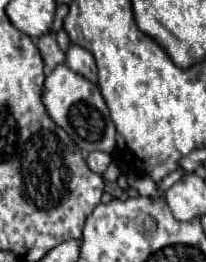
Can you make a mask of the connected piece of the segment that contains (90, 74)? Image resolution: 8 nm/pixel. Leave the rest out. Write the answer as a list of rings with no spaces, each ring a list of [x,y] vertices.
[[[71,43],[69,49],[67,49],[67,65],[69,65],[73,71],[77,71],[77,73],[81,73],[83,77],[87,77],[89,81],[97,83],[95,59],[93,59],[93,55],[91,55],[87,49]]]

